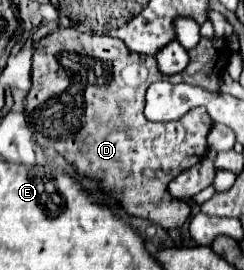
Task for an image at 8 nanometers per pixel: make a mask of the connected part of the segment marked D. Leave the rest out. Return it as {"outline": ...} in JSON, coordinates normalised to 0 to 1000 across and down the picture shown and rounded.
{"outline":[[[238,107],[189,130],[139,181],[131,226],[131,337],[107,359],[107,426],[164,544],[230,552],[328,648],[402,663],[418,700],[500,752],[500,767],[557,804],[615,811],[664,848],[746,848],[779,804],[779,759],[705,730],[680,700],[689,678],[746,633],[828,596],[852,567],[844,500],[869,470],[852,411],[803,396],[746,441],[705,456],[623,456],[590,433],[590,344],[631,300],[779,307],[869,344],[902,344],[893,285],[934,241],[934,167],[918,144],[828,144],[803,181],[779,181],[779,241],[721,278],[607,263],[607,211],[541,196],[492,144],[434,130],[328,122],[311,107]]]}

